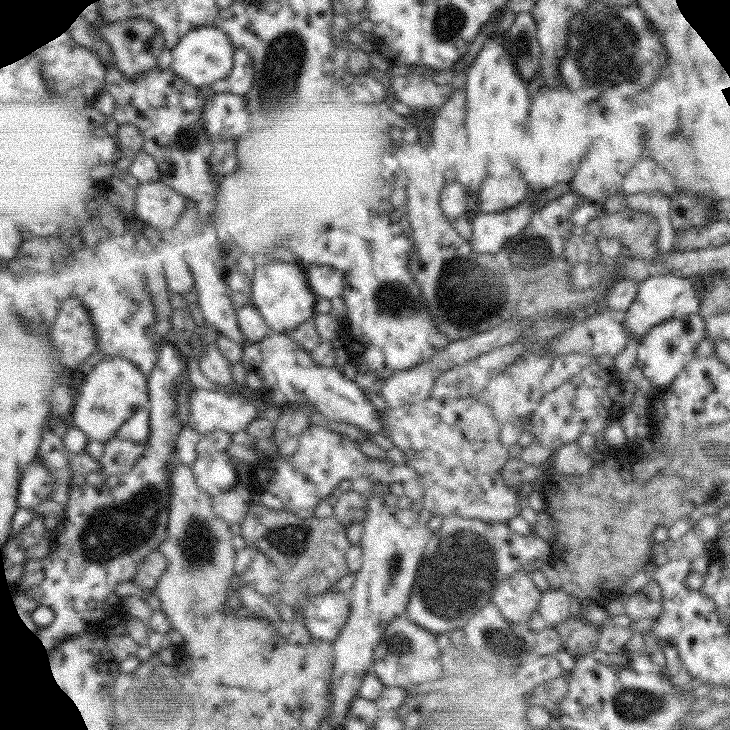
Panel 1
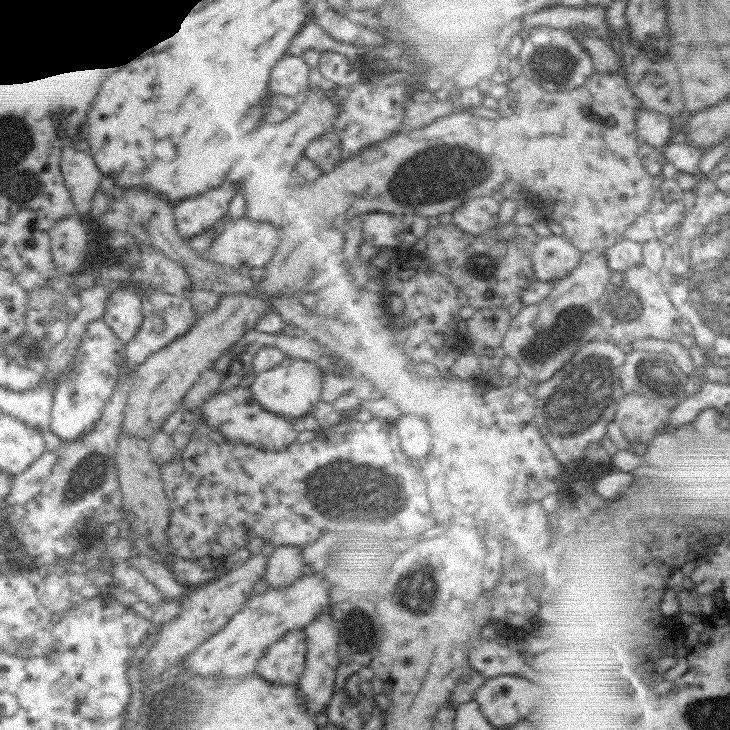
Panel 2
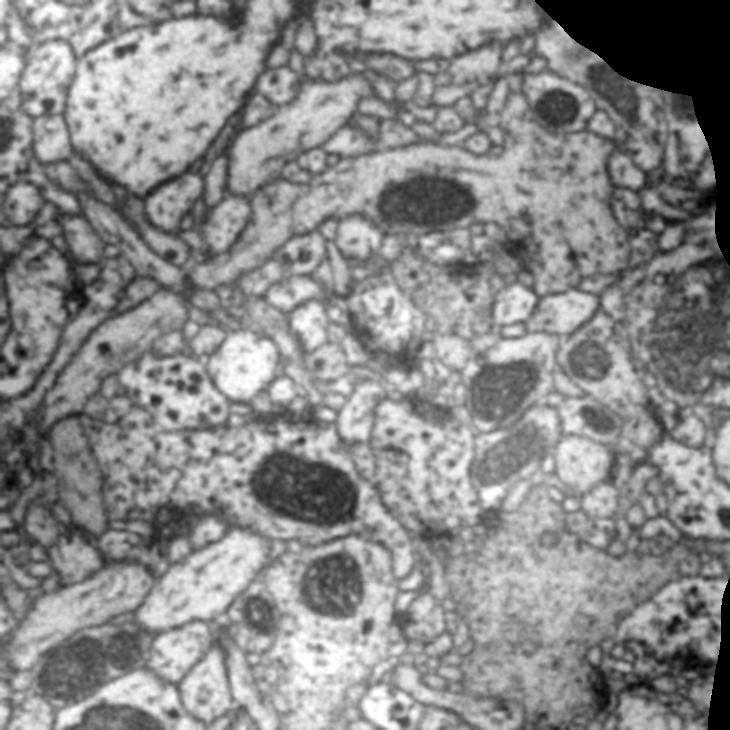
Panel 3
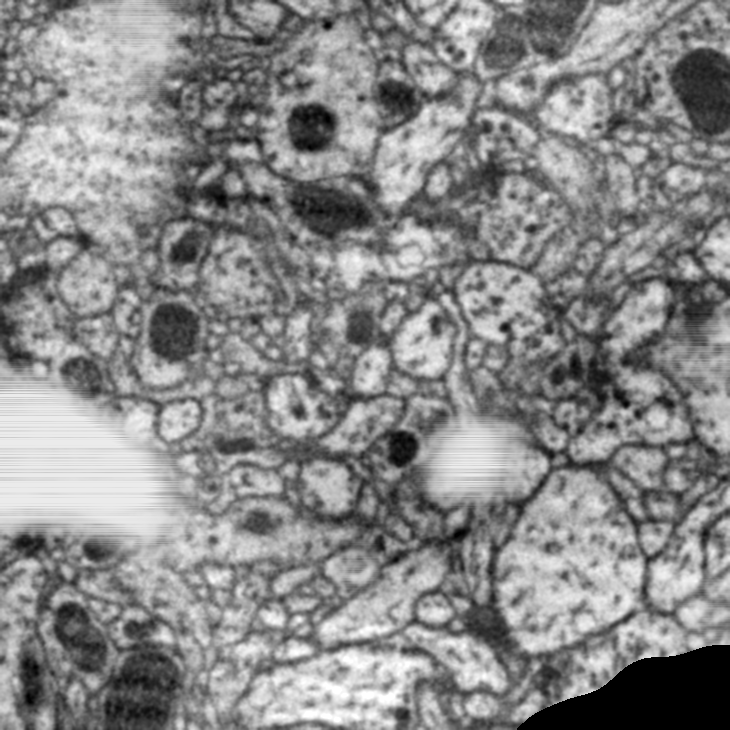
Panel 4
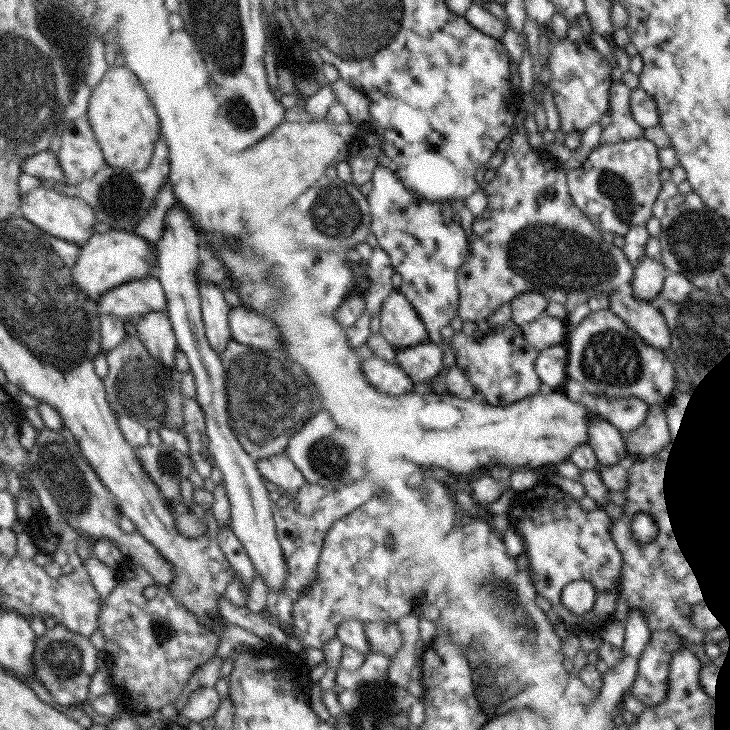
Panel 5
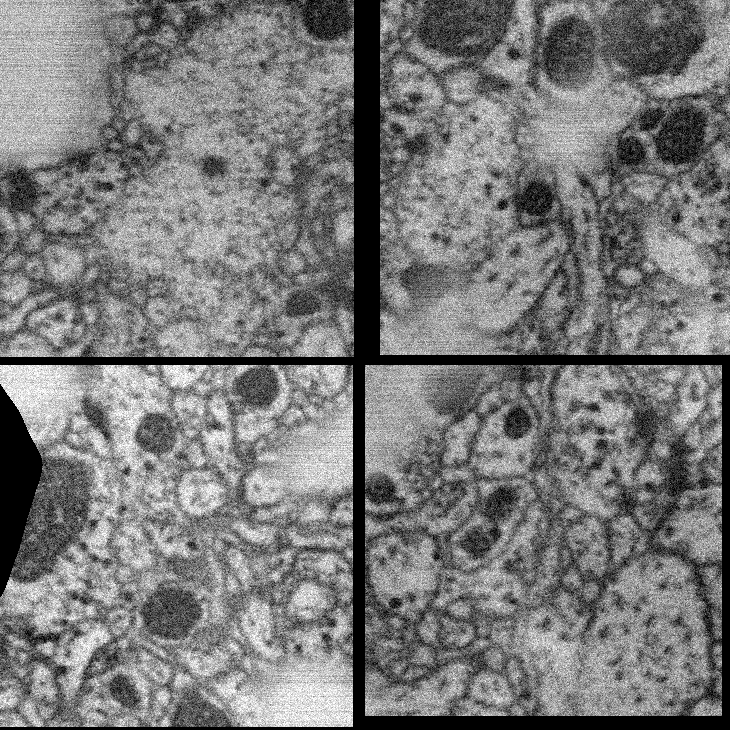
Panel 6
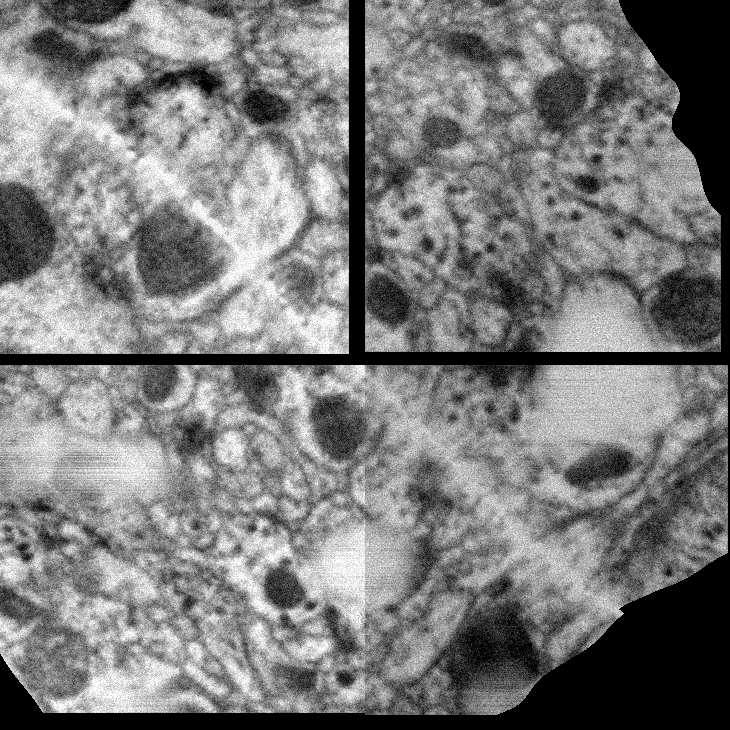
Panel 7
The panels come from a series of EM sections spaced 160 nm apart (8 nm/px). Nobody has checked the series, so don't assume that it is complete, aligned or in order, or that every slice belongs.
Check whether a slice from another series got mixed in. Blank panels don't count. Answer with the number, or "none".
5

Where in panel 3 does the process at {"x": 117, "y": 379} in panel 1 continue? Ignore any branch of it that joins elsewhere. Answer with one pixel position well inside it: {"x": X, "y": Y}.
{"x": 320, "y": 107}

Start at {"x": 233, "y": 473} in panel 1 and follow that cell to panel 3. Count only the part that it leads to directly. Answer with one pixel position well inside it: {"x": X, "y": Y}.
{"x": 357, "y": 236}

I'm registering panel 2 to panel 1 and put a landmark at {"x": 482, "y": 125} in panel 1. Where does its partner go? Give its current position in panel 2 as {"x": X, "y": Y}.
{"x": 227, "y": 638}

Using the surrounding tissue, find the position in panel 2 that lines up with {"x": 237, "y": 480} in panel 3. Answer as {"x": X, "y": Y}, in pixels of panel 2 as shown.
{"x": 306, "y": 494}

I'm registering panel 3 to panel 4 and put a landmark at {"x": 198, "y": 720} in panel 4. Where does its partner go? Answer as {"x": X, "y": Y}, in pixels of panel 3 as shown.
{"x": 522, "y": 12}

